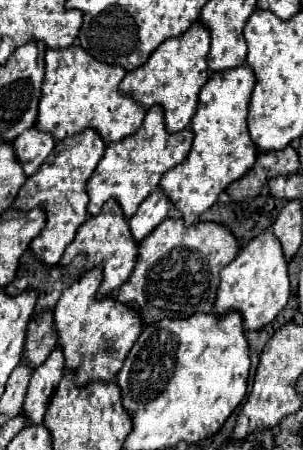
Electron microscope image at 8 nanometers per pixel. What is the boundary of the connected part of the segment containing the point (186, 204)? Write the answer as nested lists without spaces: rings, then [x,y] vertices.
[[[241,65],[239,69],[211,75],[201,89],[199,107],[191,121],[193,147],[185,161],[165,173],[159,181],[161,191],[165,191],[167,199],[181,211],[181,219],[187,227],[217,201],[227,185],[241,179],[255,163],[257,149],[247,131],[247,105],[253,85],[253,71],[247,65]]]

